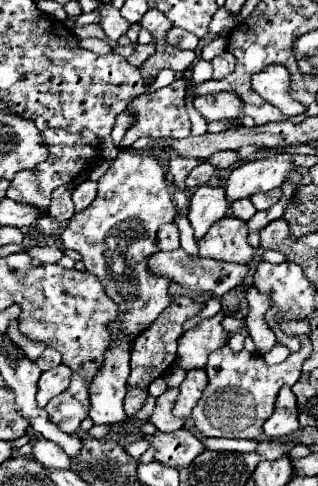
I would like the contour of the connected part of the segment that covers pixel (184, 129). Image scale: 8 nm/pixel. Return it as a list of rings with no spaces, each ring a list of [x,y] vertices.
[[[178,78],[170,86],[156,90],[154,94],[144,92],[136,96],[126,110],[130,110],[136,118],[136,124],[126,132],[124,136],[124,148],[132,146],[140,136],[150,136],[150,138],[186,138],[190,134],[190,120],[184,110],[184,94],[186,94],[186,80]]]

